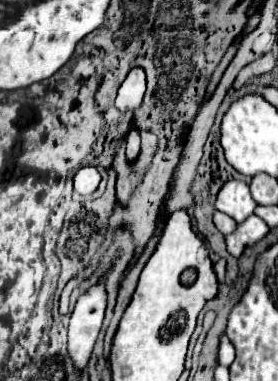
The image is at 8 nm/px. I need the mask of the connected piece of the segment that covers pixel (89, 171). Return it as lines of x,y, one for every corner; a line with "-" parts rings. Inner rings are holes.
82,167
76,175
74,175
74,191
80,195
90,195
96,191
100,183
100,173
96,167

